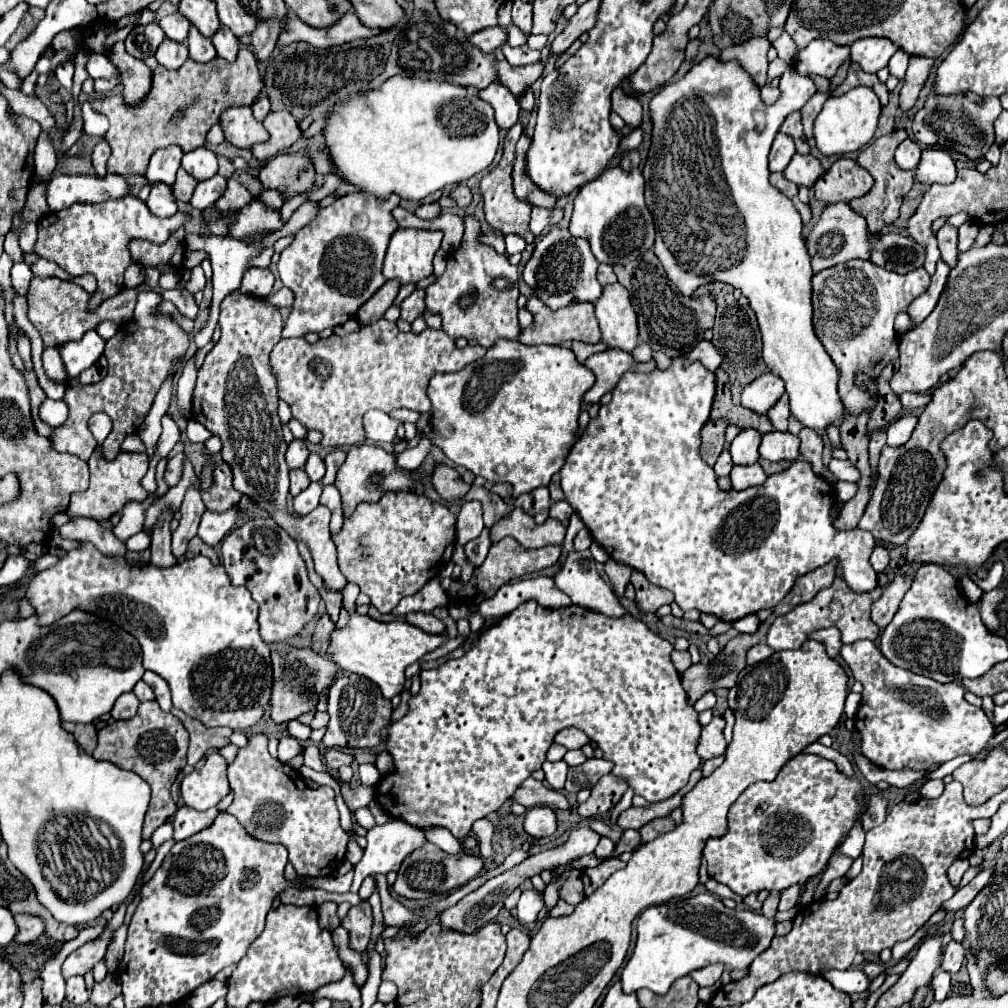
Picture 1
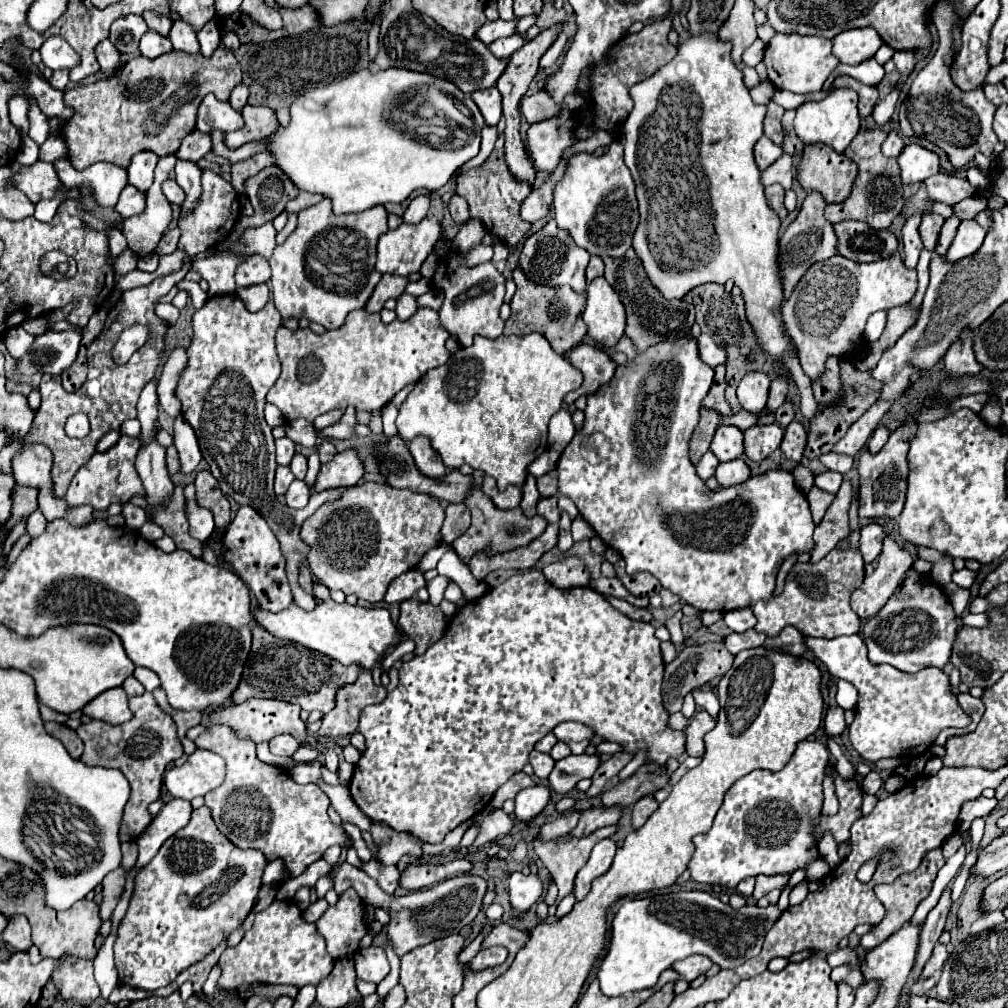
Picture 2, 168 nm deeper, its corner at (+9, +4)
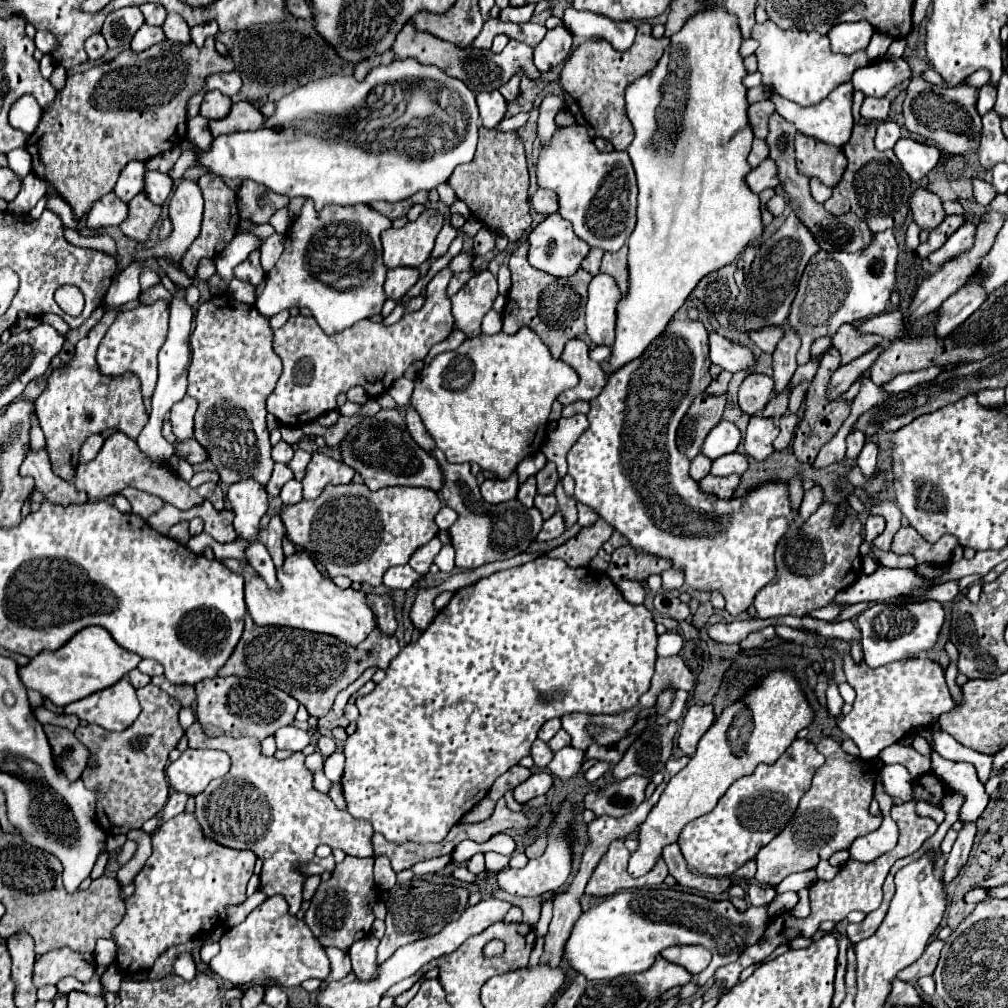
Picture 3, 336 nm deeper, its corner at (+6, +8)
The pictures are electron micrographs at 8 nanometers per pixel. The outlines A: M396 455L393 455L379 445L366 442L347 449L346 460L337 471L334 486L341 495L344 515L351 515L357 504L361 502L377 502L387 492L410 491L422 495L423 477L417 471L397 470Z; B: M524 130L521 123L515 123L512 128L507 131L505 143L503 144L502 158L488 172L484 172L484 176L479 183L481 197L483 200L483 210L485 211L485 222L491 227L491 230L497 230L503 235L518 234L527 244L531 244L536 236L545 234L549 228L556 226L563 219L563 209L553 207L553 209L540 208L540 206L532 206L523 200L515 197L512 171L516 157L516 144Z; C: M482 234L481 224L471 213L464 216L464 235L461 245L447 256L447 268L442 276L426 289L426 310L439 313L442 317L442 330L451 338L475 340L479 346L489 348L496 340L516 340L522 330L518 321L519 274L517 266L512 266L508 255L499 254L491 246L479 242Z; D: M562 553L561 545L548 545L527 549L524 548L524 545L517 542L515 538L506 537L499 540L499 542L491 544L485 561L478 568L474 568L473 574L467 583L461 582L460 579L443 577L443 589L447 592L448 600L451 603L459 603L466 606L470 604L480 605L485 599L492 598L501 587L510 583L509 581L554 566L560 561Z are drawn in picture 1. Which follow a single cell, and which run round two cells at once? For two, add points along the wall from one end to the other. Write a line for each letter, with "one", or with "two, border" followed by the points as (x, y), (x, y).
A: one
B: two, border (532, 206), (529, 212), (529, 228), (535, 237)
C: one
D: one

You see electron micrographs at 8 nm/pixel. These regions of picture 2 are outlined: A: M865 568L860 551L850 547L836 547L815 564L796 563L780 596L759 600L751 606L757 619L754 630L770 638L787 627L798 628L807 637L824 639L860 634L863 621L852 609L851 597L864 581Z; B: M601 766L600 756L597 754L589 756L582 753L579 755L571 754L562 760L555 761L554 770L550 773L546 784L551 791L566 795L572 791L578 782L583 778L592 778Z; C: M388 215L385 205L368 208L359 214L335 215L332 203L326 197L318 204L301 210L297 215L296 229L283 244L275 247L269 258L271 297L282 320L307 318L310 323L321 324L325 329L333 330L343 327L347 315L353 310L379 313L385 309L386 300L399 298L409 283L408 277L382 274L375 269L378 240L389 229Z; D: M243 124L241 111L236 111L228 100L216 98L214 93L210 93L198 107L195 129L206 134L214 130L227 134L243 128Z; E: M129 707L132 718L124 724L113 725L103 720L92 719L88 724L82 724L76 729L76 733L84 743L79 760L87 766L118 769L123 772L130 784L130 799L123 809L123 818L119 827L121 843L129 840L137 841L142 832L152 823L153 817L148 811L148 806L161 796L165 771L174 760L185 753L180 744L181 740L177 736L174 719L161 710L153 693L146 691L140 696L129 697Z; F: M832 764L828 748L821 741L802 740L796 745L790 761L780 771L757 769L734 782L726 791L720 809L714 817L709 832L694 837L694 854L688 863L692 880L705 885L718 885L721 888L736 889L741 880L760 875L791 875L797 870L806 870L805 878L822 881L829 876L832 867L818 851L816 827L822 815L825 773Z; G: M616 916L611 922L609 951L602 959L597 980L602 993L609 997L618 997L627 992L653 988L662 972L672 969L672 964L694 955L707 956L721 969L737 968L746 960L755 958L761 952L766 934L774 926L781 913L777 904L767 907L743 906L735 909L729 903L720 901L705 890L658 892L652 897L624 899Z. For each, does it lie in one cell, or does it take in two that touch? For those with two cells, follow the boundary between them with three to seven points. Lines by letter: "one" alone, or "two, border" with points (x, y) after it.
A: one
B: one
C: two, border (382, 274), (365, 302), (363, 309)
D: one
E: one
F: one
G: one

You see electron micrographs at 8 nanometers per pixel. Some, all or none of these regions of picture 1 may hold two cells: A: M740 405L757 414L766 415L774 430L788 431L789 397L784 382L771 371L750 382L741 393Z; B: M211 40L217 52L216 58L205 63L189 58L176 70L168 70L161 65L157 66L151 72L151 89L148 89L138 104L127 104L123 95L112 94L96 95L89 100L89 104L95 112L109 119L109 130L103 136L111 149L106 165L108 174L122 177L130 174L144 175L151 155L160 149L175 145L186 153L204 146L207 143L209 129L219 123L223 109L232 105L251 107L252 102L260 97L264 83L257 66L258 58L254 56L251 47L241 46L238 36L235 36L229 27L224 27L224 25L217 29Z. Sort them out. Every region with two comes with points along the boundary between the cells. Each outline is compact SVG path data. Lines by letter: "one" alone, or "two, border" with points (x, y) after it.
A: two, border (785, 393), (773, 404), (766, 414)
B: two, border (241, 46), (237, 50), (235, 59), (232, 62), (222, 57), (217, 57)

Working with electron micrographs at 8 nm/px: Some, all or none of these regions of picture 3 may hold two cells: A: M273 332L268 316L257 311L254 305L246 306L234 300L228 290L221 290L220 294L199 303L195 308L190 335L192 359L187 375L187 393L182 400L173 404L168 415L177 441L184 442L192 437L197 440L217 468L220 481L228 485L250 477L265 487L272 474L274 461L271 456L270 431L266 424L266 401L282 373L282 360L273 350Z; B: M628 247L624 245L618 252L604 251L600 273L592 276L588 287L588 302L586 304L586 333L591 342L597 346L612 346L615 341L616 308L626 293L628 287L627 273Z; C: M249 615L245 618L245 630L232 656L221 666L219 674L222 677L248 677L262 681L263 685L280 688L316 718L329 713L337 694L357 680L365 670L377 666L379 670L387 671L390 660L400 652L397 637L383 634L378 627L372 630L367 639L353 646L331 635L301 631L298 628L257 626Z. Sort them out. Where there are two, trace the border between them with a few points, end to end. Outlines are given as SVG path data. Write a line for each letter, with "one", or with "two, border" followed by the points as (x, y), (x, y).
A: two, border (186, 395), (191, 395), (197, 403), (193, 415), (193, 436)
B: two, border (600, 273), (608, 274), (614, 280), (621, 293)
C: one

